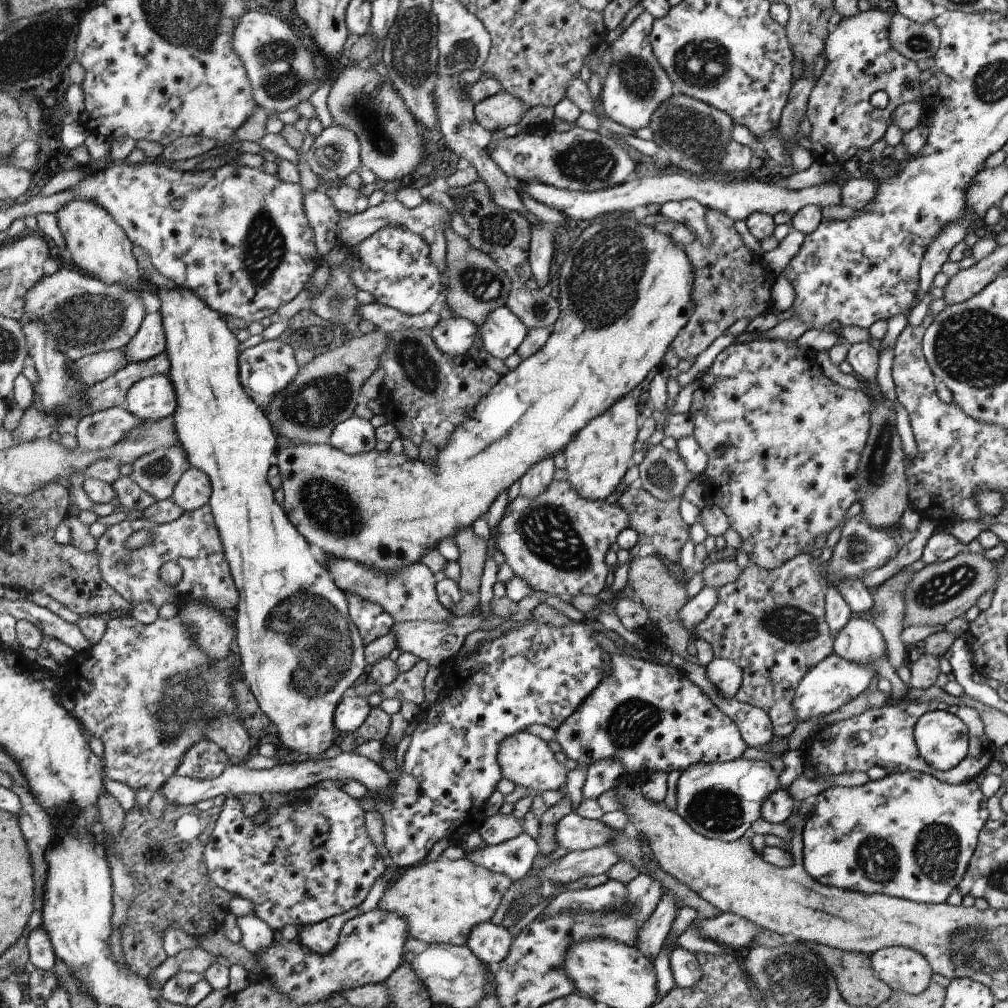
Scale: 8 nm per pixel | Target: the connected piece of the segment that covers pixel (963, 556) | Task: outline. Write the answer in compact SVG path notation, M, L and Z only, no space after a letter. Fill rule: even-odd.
M968 550L957 554L946 562L930 563L922 570L916 571L904 591L905 626L944 626L954 618L966 615L966 611L976 605L978 598L984 592L994 590L998 576L995 562L987 560L983 554L984 552L972 553Z

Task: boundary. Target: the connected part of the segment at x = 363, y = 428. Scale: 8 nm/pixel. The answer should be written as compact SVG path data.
M352 415L333 428L330 445L350 455L359 455L374 449L375 428L370 421Z

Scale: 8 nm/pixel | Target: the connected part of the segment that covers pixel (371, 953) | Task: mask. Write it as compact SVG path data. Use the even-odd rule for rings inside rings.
M374 909L348 920L342 927L337 945L331 953L321 955L311 951L298 941L274 940L269 947L254 954L255 972L262 970L262 978L286 994L299 1005L313 1005L328 999L334 994L384 983L400 965L405 956L405 944L409 938L408 921L402 914Z

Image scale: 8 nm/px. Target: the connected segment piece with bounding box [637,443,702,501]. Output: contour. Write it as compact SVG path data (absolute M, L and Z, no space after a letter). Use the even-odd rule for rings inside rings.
M662 443L651 445L645 452L642 463L638 465L639 479L637 484L644 487L649 493L652 493L658 500L667 501L675 498L682 498L684 488L687 484L696 479L701 480L702 476L693 475L678 454L676 449L665 449Z

